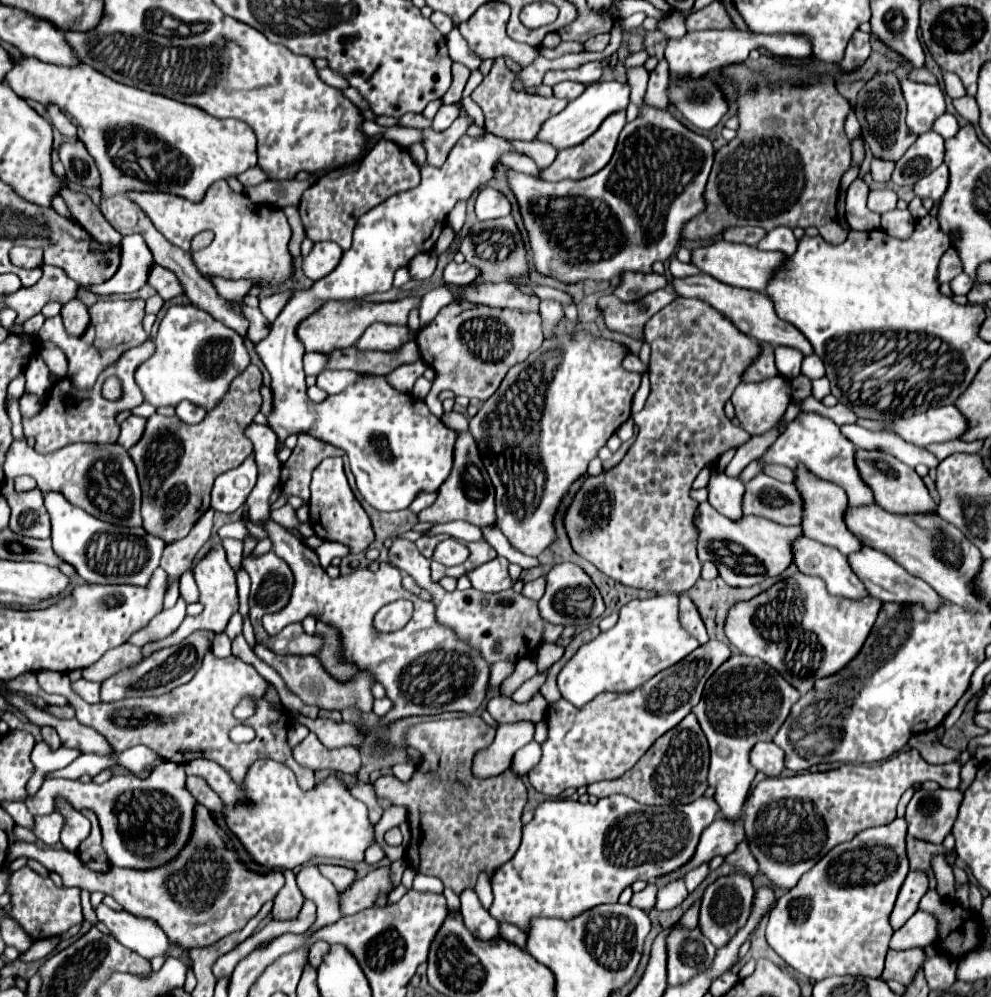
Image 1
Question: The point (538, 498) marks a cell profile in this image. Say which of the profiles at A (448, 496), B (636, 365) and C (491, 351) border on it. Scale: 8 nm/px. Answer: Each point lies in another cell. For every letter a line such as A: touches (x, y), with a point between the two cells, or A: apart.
A: touches (487, 473)
B: touches (627, 369)
C: touches (510, 368)

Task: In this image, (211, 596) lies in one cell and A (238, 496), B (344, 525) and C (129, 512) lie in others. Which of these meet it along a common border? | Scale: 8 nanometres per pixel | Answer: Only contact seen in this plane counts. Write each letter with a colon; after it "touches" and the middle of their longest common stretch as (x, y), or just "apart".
A: apart
B: apart
C: apart

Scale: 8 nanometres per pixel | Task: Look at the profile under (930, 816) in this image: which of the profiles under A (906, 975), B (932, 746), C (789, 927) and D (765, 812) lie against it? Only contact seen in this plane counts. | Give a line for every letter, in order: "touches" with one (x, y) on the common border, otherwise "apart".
A: apart
B: apart
C: touches (906, 826)
D: touches (949, 788)

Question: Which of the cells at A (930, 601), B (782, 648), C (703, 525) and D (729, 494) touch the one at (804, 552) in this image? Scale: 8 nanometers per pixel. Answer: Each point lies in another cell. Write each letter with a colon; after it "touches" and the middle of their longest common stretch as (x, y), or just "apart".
A: touches (857, 576)
B: touches (827, 587)
C: touches (791, 547)
D: apart

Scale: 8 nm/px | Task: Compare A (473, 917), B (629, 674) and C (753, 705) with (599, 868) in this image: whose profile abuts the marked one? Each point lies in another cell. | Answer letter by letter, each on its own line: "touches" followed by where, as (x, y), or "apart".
A: touches (493, 916)
B: apart
C: touches (717, 804)

